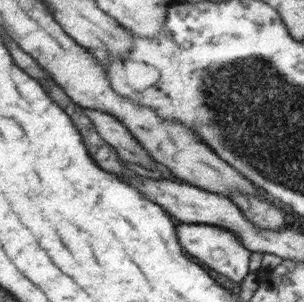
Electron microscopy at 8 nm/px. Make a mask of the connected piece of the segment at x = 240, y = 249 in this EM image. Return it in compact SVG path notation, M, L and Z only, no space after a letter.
M180 223L176 225L176 237L189 257L195 258L199 263L208 265L234 283L240 284L249 272L251 252L232 231L212 225Z

